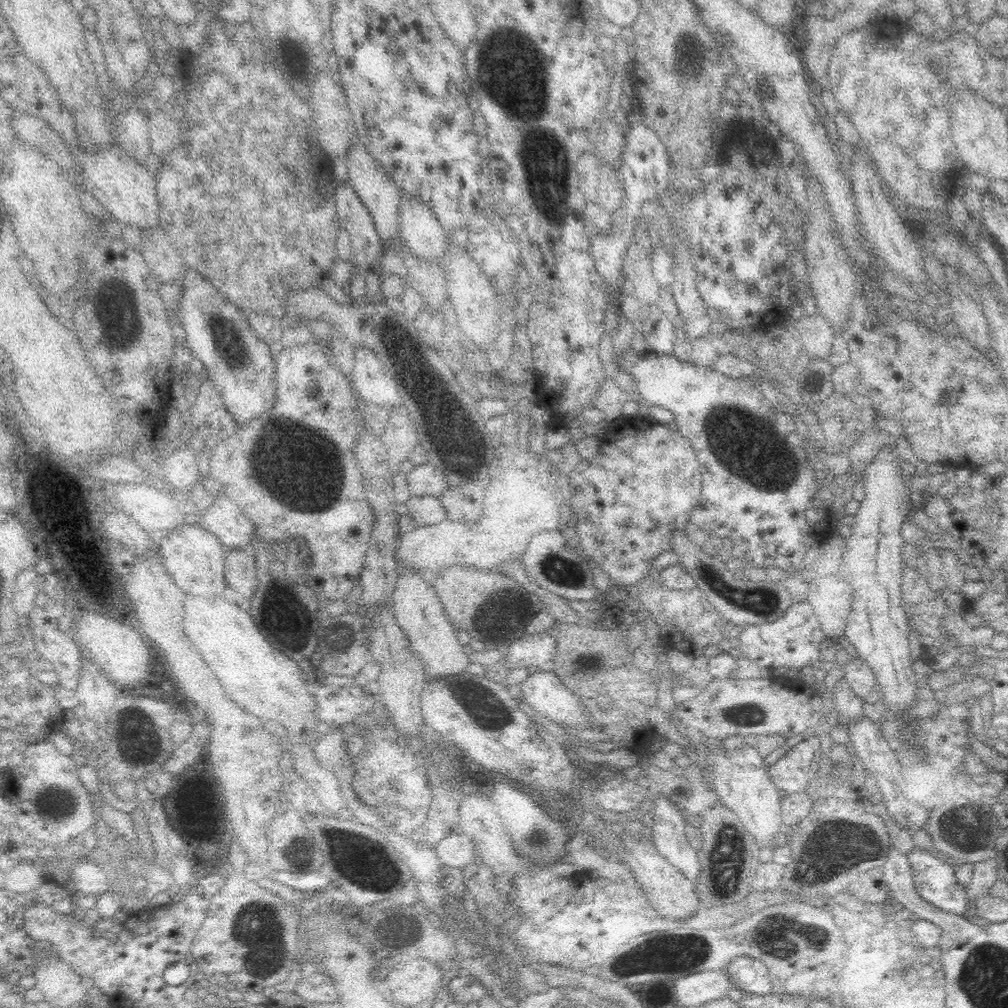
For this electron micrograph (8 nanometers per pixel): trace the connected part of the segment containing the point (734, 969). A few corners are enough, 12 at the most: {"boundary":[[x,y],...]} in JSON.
{"boundary":[[736,959],[730,972],[736,994],[773,992],[768,967]]}

